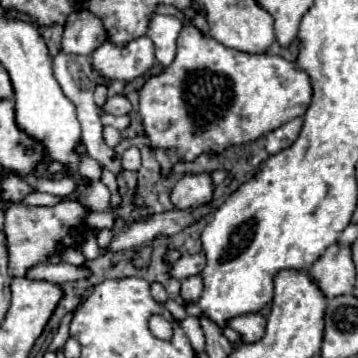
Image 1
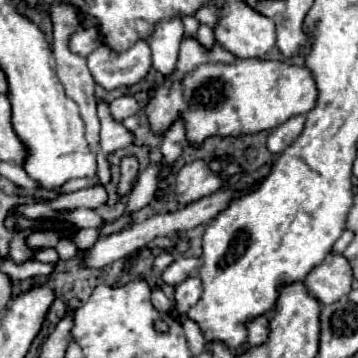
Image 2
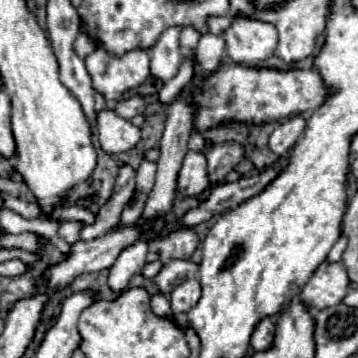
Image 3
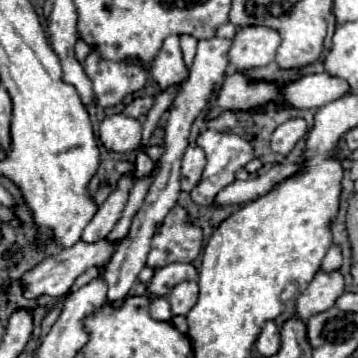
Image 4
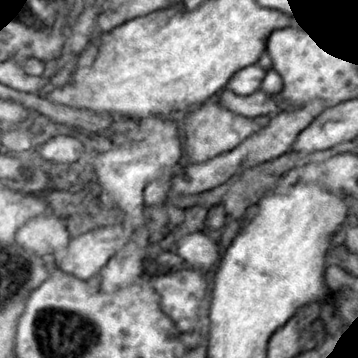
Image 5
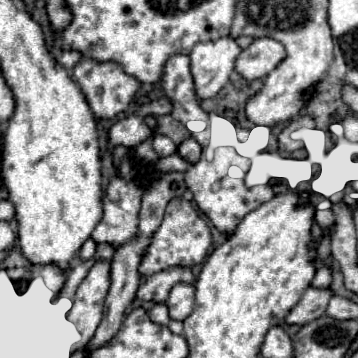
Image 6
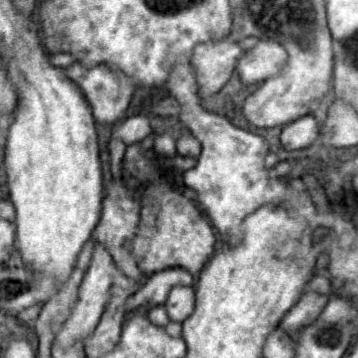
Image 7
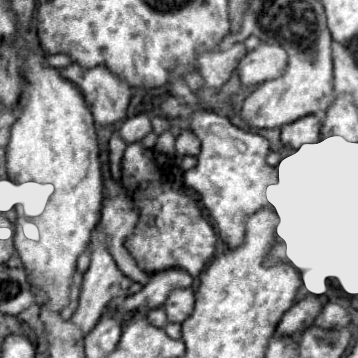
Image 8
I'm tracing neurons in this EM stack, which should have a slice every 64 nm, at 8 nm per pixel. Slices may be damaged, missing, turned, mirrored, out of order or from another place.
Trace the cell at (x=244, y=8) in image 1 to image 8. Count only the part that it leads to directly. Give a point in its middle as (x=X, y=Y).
(x=269, y=63)

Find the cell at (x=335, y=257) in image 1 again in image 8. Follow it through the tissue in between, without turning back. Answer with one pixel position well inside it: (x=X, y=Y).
(x=299, y=318)

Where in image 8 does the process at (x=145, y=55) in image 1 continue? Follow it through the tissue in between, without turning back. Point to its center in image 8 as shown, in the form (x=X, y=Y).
(x=106, y=97)

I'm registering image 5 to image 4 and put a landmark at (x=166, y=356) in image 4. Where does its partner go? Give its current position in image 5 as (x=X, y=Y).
(x=293, y=43)

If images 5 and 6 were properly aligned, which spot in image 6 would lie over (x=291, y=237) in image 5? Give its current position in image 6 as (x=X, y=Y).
(x=54, y=197)

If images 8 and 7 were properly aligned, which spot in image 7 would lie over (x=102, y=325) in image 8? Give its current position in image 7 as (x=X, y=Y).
(x=102, y=325)

